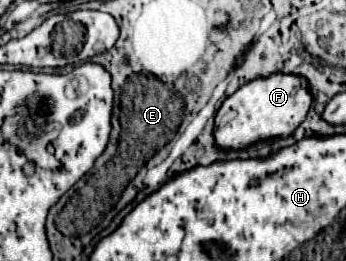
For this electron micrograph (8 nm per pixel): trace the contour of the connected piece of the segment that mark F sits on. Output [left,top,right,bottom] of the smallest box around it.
[214,74,312,150]

